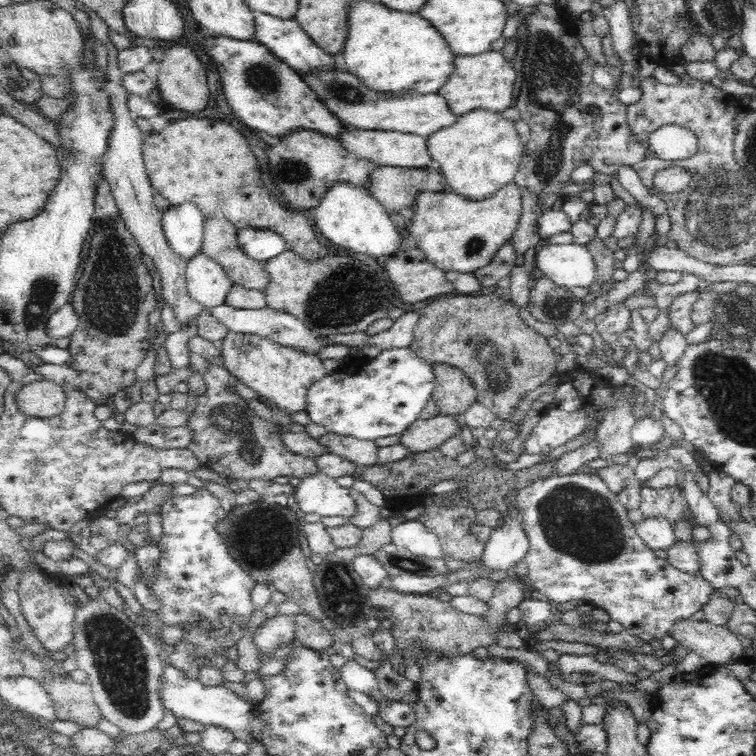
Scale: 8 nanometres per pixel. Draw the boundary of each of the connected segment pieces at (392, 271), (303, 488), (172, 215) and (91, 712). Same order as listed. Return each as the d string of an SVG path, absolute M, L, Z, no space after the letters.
M414 247L390 258L386 262L386 274L394 285L394 292L400 292L400 298L406 304L454 294L454 287L444 277L445 272L426 260L422 250Z
M319 470L316 474L300 480L295 490L295 498L300 510L306 514L351 518L357 505L348 490L349 488L336 483L336 479Z
M191 202L163 210L161 221L168 244L185 261L202 253L204 220L202 211Z
M44 669L45 679L36 680L42 689L48 692L56 707L56 716L60 720L76 722L81 728L96 727L103 718L94 701L92 685L75 682L70 674L55 675Z

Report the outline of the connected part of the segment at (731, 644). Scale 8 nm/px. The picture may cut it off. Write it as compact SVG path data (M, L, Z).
M688 618L676 620L668 635L712 665L734 664L744 658L738 636L727 626Z

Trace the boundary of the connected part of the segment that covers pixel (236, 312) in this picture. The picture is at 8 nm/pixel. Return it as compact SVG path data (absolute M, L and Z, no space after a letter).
M222 304L214 309L210 309L210 315L222 322L229 331L240 334L256 334L262 338L269 338L272 342L281 344L282 346L294 347L296 350L301 350L314 356L317 356L316 354L322 348L326 348L326 346L332 344L332 342L328 341L328 335L314 333L312 329L306 328L306 325L302 321L299 321L298 318L292 316L292 314L268 307L264 309L246 310L244 308L232 308L232 306Z

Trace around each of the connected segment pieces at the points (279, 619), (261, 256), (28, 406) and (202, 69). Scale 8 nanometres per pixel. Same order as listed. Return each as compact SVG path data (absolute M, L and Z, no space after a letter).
M277 614L272 618L260 620L253 637L253 645L262 657L274 653L283 643L295 639L295 626L292 615Z
M246 227L237 230L238 244L247 257L265 263L284 252L286 240L268 229Z
M44 379L24 385L16 395L22 414L29 417L57 417L65 407L65 390L62 386Z
M172 46L164 51L164 58L158 66L157 88L160 88L162 98L174 108L180 108L186 112L200 112L206 108L210 98L206 71L207 65L197 51L188 46Z

